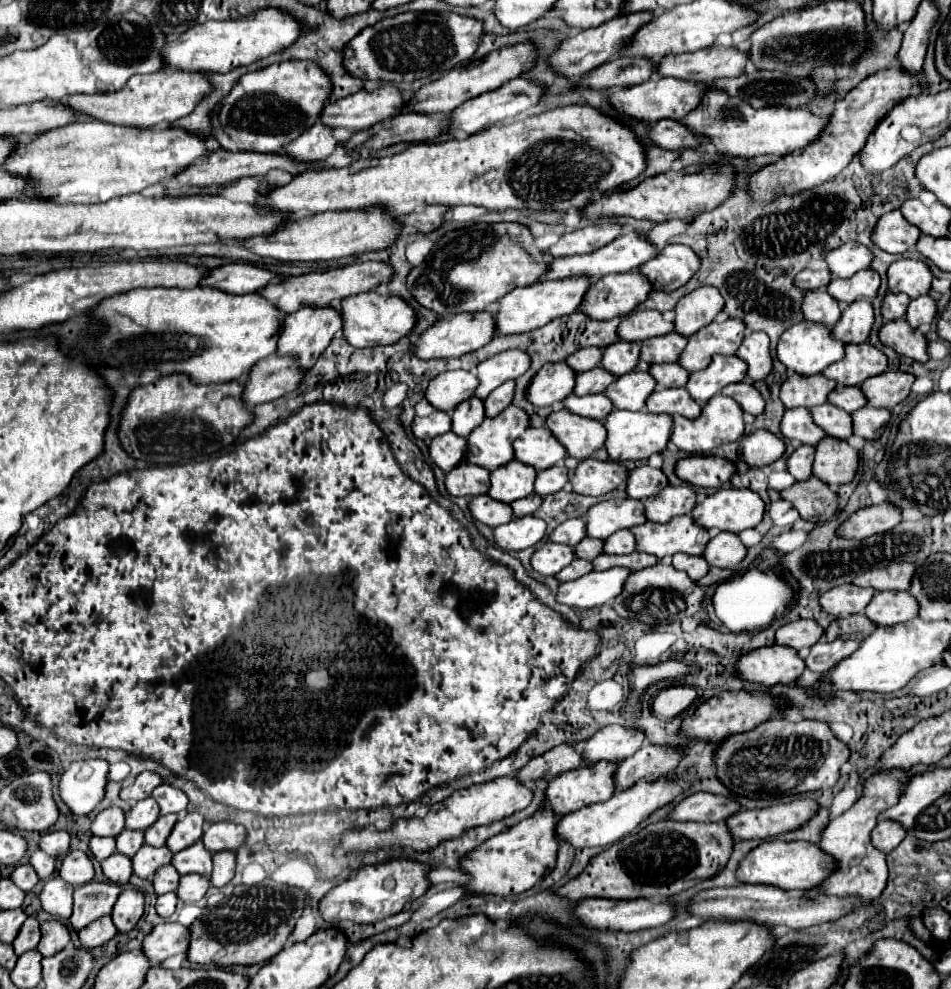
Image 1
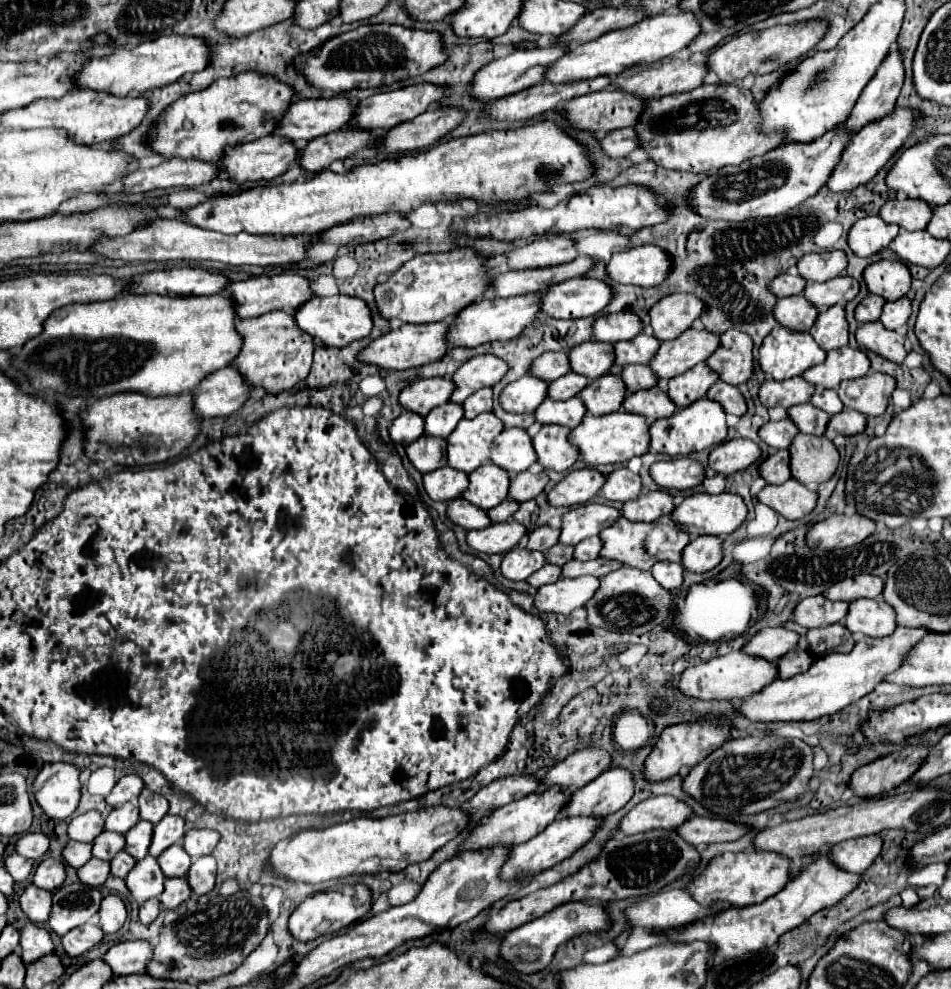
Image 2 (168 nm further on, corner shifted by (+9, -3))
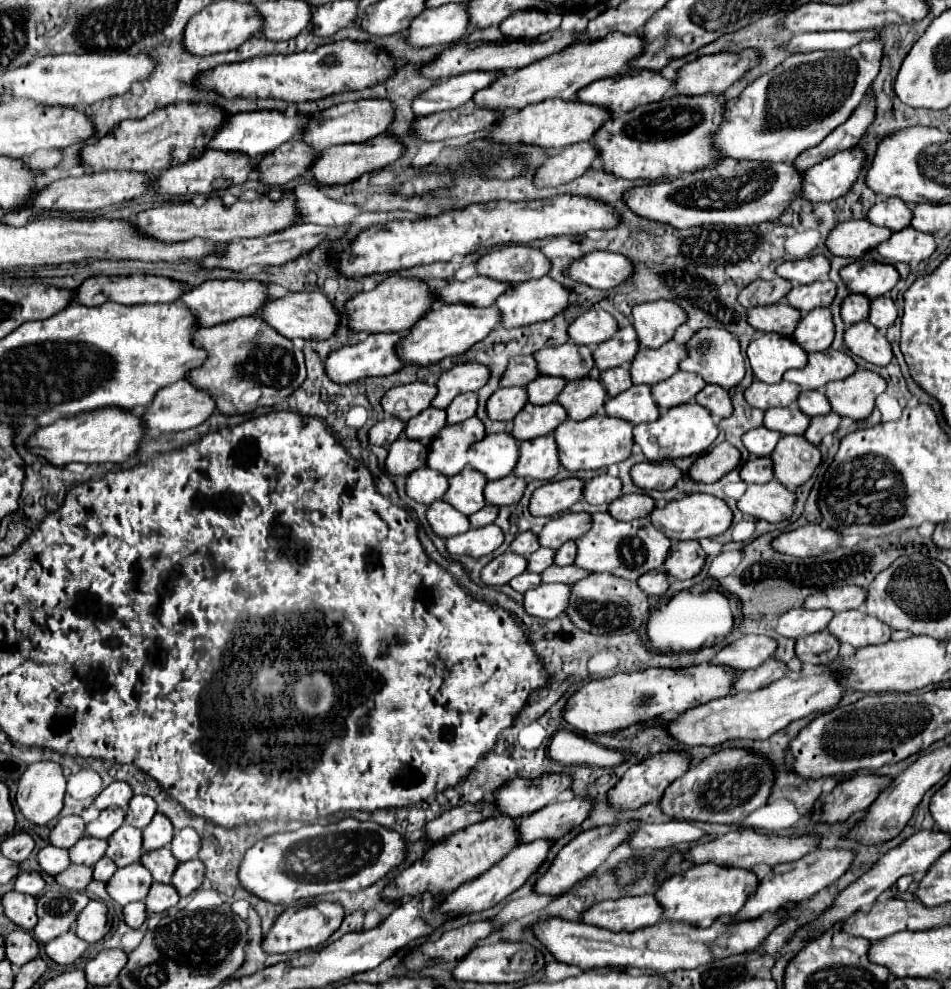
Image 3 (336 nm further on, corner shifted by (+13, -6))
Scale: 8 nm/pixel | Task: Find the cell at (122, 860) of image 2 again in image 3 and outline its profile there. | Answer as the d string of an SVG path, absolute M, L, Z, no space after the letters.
M101 857L101 859L93 865L93 879L107 883L115 871L117 871L115 863L113 863L109 857Z

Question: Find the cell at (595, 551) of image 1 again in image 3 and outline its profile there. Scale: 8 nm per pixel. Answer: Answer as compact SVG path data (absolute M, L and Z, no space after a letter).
M545 547L537 549L527 559L527 571L531 571L531 573L543 573L549 565L553 565L553 555L555 555L553 549L545 549Z

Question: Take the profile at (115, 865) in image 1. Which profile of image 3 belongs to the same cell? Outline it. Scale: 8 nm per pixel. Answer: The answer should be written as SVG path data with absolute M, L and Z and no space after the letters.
M69 865L65 871L55 875L55 881L65 887L65 889L73 889L73 891L85 891L85 887L89 885L89 881L93 871L91 867L81 867L81 865Z

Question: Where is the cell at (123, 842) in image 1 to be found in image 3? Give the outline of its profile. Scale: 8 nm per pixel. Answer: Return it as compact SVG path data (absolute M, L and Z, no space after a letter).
M81 837L73 847L69 847L69 859L71 863L93 867L105 855L105 849L107 849L107 841Z

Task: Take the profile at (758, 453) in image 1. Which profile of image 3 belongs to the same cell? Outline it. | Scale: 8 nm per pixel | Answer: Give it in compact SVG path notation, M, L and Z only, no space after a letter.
M723 441L721 445L713 447L711 451L703 453L695 459L695 463L689 469L689 477L695 483L715 483L725 473L735 469L739 465L739 461L741 461L739 451L733 445Z

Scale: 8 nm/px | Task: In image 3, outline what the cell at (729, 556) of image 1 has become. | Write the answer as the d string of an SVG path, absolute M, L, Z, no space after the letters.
M677 541L669 549L663 571L677 579L691 579L701 571L703 565L705 565L705 553L697 541L689 543Z

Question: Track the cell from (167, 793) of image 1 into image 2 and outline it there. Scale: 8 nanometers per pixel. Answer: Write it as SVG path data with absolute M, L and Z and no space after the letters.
M143 788L141 796L139 796L139 808L141 808L141 820L159 824L161 818L169 812L169 800L163 794Z

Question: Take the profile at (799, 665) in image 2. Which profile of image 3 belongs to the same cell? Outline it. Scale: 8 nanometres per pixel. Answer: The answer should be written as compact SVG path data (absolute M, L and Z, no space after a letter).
M773 661L771 665L761 665L757 669L753 669L753 671L743 671L739 675L735 675L731 693L757 691L761 687L767 687L769 683L781 679L783 671L785 671L785 665L781 661Z

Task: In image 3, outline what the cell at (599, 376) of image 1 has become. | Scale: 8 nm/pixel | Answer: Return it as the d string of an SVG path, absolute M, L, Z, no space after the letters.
M539 375L529 383L527 389L527 401L533 405L547 405L557 399L561 389L565 387L565 379L553 379L551 375Z

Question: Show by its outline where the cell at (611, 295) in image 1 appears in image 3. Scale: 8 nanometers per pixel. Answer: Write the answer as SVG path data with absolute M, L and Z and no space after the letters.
M541 277L541 279L529 279L525 283L515 285L513 289L505 291L501 297L497 297L495 305L501 311L501 325L505 329L511 327L521 327L521 325L531 325L537 321L547 321L565 307L569 307L569 289L565 289L561 283L553 281L551 277Z

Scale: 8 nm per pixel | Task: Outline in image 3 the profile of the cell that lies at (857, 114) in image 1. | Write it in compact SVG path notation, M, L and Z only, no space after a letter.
M723 159L713 167L705 167L673 181L649 183L627 189L625 205L639 217L661 221L677 229L701 225L755 225L761 221L775 221L791 205L801 187L801 171L789 163L763 161L735 161Z

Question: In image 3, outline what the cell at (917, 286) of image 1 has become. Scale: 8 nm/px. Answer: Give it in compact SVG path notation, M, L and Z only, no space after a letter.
M857 259L845 265L839 275L851 293L863 293L871 299L887 295L899 281L899 273L893 265L867 259Z

